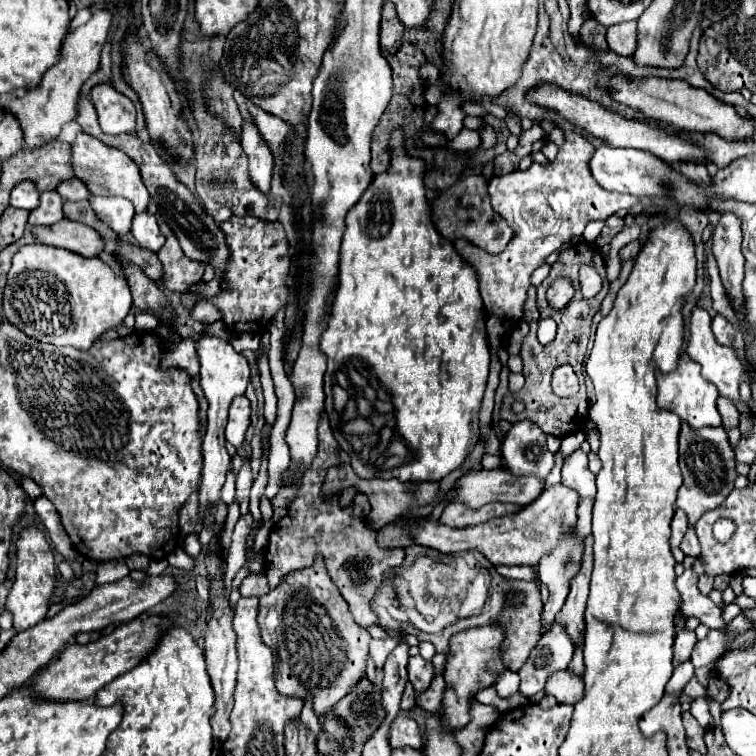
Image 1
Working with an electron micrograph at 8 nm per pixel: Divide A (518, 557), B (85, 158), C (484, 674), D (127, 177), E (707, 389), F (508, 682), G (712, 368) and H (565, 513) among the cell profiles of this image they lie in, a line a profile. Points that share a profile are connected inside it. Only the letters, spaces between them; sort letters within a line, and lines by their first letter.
A H
B D
C
E
F
G

